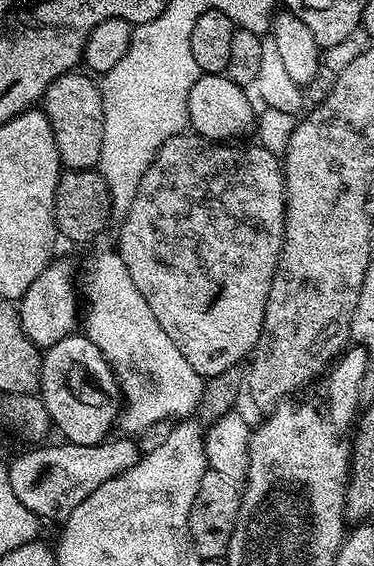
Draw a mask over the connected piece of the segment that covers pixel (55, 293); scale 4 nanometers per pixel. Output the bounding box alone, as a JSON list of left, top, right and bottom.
[17,258,81,349]

